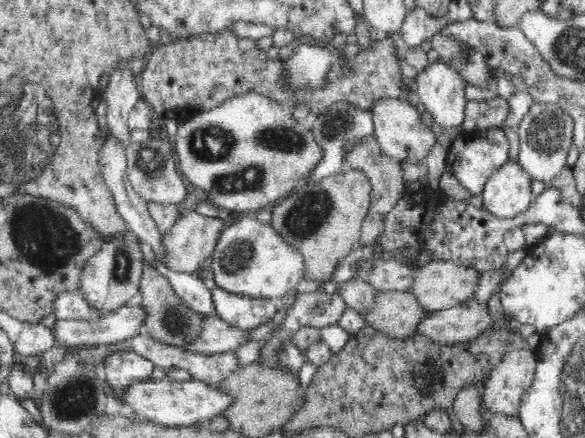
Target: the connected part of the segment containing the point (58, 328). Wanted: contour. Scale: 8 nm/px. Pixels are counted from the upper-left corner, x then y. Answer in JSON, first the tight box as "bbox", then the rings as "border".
{"bbox":[47,304,144,347],"border":[[[138,304],[124,306],[124,308],[110,312],[105,317],[94,321],[86,321],[86,319],[49,319],[47,323],[54,338],[55,347],[73,347],[74,345],[102,347],[116,345],[143,333],[143,316],[144,312]]]}

